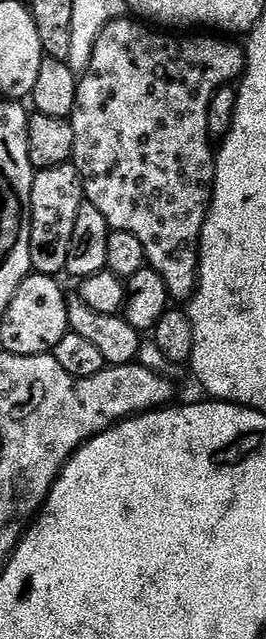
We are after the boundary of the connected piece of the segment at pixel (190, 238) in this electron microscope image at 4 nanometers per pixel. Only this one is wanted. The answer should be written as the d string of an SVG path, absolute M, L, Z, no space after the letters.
M121 17L110 21L110 25L106 25L106 29L102 29L102 33L98 33L98 41L94 45L90 65L79 76L76 84L76 104L70 116L74 129L74 153L71 164L78 169L78 173L82 177L86 202L101 211L102 217L106 217L106 221L113 231L134 233L134 237L138 237L138 241L142 244L147 266L160 274L169 296L173 300L187 301L196 292L196 283L200 280L200 234L208 216L208 209L212 206L212 186L216 176L214 143L208 133L210 101L218 88L229 86L243 75L246 51L241 44L240 47L236 44L239 42L228 37L217 37L212 33L188 33L185 34L188 35L185 39L179 39L176 36L179 34L165 33L163 30L153 29L135 18L132 18L133 20L128 18Z

